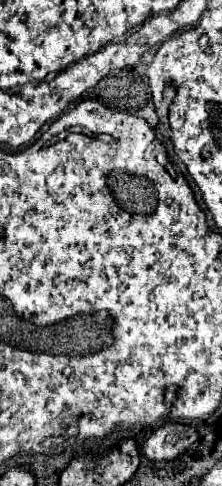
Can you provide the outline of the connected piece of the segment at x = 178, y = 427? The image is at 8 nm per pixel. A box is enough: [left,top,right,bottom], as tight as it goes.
[140,423,198,461]

